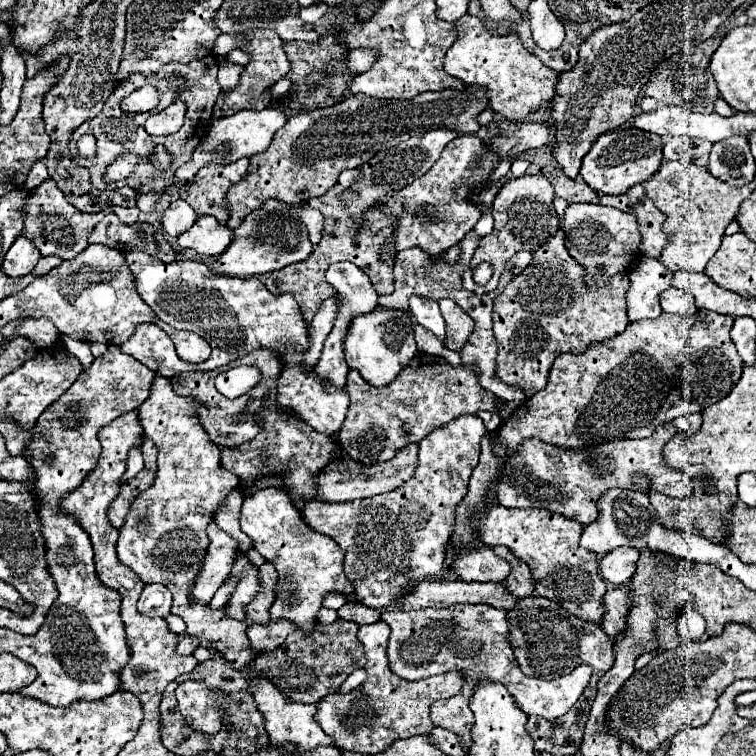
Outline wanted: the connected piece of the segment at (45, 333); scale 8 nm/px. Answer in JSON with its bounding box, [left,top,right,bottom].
[17,318,59,348]

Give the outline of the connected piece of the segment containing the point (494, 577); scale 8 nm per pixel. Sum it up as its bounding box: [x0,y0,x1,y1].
[455,548,511,582]

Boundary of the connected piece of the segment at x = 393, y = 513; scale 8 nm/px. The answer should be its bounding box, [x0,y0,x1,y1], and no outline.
[301,414,485,610]

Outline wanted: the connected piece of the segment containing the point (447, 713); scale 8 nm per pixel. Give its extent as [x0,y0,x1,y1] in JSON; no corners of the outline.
[381,604,591,748]

